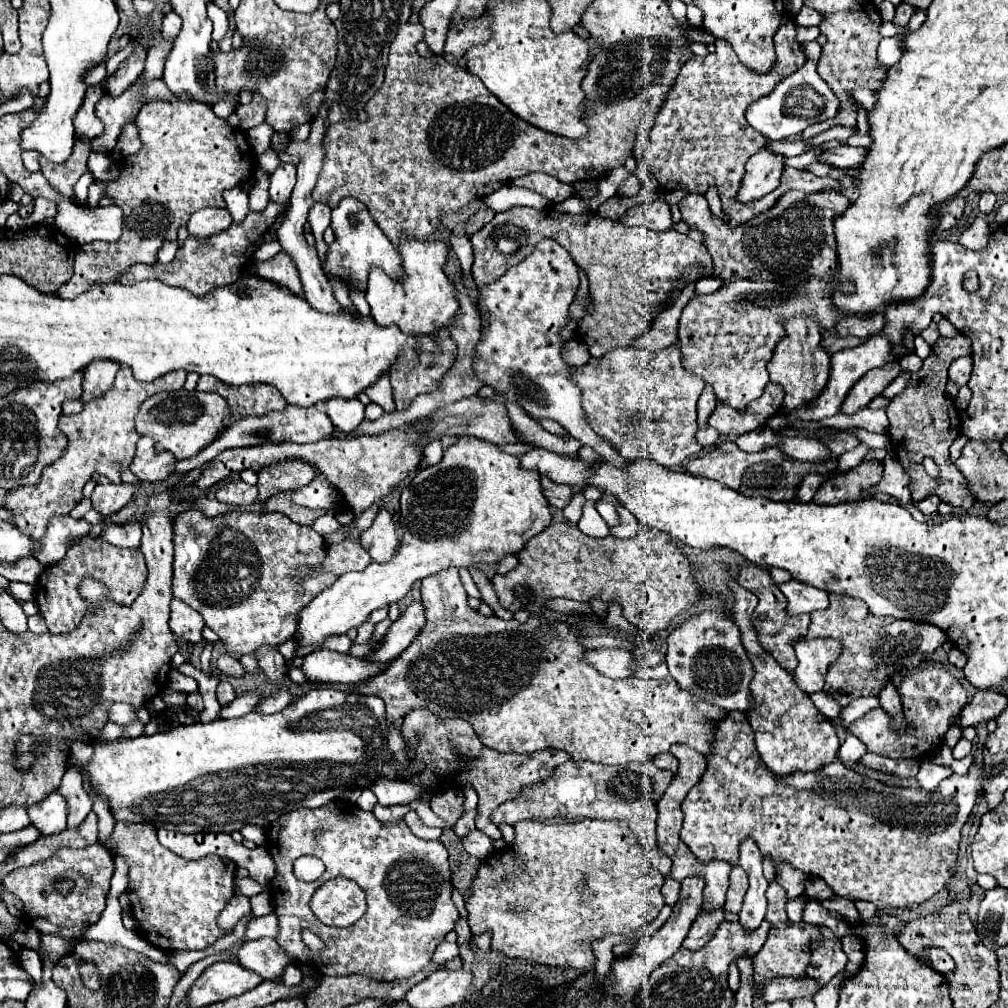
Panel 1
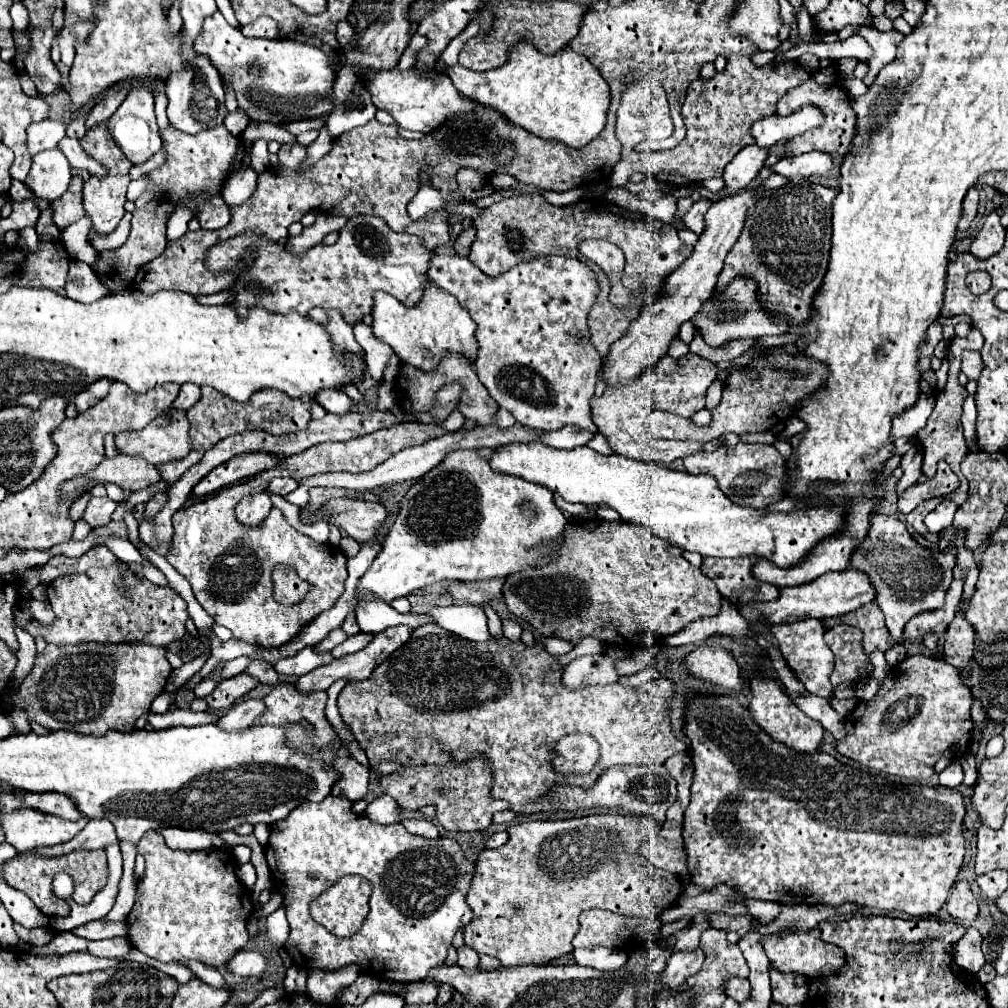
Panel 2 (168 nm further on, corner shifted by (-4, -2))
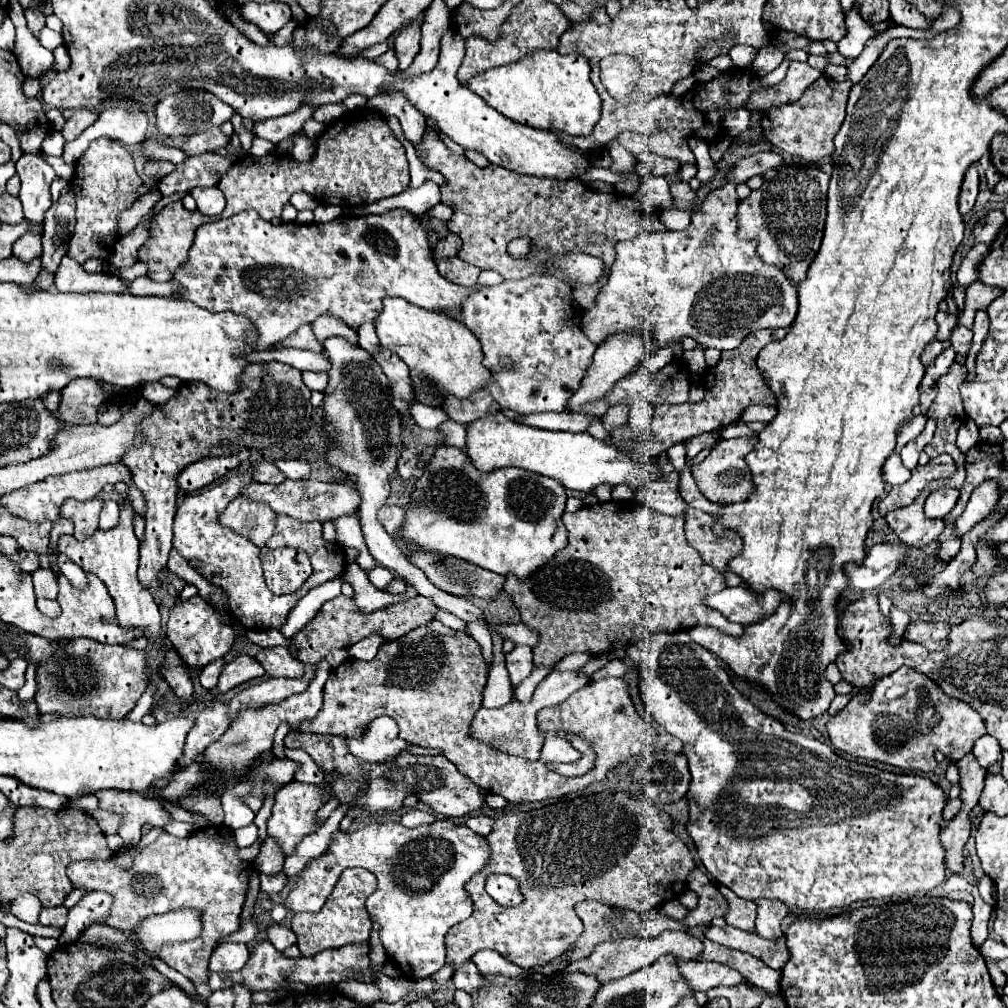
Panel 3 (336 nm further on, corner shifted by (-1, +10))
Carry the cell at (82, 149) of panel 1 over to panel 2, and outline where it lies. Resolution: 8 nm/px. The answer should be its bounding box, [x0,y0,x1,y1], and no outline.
[51,175,85,229]

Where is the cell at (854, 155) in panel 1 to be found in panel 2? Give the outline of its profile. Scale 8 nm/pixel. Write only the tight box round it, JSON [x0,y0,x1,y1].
[771,151,835,177]

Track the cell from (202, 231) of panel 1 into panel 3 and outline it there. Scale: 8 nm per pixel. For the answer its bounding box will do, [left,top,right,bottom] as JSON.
[190,187,226,215]

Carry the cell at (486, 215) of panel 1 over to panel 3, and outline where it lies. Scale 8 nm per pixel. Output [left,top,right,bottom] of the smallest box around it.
[434,233,460,261]

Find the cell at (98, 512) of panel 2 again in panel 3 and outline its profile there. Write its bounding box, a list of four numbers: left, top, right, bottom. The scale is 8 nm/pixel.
[60,499,102,541]

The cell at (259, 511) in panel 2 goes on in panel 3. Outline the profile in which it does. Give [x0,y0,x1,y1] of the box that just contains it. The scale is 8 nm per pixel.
[220,497,276,547]

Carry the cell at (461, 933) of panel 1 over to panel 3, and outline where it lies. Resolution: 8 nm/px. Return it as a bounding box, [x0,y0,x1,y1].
[452,961,482,995]

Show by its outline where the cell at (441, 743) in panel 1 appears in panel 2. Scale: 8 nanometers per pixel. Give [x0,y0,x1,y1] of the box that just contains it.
[381,757,509,831]

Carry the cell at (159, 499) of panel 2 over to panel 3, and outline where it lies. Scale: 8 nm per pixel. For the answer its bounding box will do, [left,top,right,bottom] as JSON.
[122,361,312,605]

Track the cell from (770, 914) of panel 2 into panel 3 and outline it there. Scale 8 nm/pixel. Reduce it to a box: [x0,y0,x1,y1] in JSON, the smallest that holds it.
[718,885,756,933]

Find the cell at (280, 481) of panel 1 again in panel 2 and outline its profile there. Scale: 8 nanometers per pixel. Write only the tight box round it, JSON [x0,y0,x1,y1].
[269,477,299,497]

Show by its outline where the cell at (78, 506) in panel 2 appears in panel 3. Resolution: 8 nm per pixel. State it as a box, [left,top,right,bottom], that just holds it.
[49,517,74,573]

